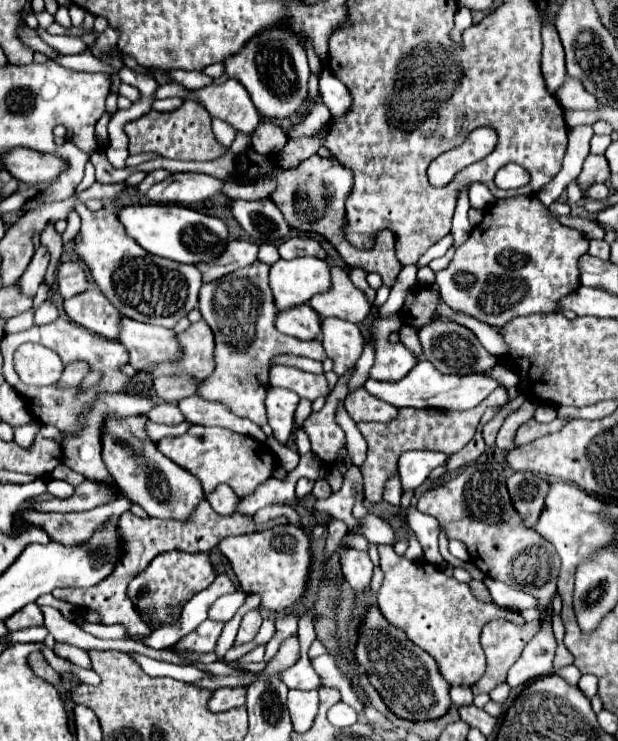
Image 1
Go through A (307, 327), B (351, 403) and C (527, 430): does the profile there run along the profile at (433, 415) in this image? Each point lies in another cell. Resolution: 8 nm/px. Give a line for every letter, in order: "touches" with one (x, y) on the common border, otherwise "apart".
A: apart
B: touches (380, 421)
C: apart

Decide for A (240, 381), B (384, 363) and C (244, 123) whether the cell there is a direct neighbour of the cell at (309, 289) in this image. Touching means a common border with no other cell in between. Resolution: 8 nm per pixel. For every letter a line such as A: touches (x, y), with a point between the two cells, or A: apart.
A: touches (270, 290)
B: apart
C: apart

